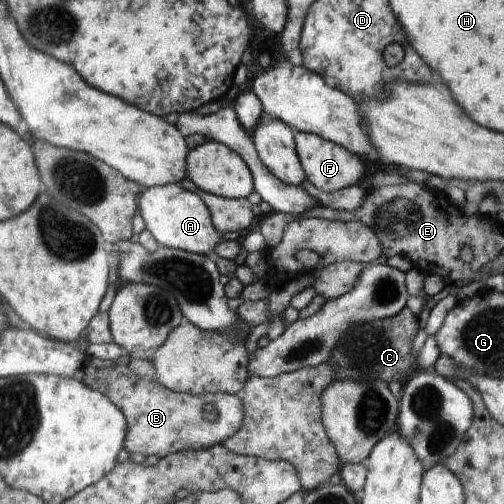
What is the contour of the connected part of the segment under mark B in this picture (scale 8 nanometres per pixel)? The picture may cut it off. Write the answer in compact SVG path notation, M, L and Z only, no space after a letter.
M127 353L124 359L119 356L115 361L85 360L76 380L83 381L91 389L105 393L114 406L125 413L128 420L126 451L142 456L159 456L172 452L182 452L186 448L208 448L222 444L226 438L234 436L244 422L244 406L239 395L188 394L168 390L156 380L150 360L134 357Z

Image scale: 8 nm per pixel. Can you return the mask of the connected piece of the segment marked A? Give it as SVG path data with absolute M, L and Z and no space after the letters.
M179 184L148 187L141 196L139 212L146 224L146 230L154 236L159 245L185 250L191 253L213 257L214 248L222 240L232 241L238 236L232 232L222 234L214 228L211 214L202 198Z

